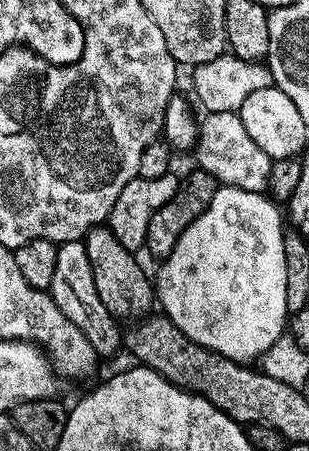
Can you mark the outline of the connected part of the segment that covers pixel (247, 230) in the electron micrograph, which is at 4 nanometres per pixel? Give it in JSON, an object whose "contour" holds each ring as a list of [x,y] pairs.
{"contour":[[[219,186],[216,197],[212,197],[212,205],[208,205],[208,209],[204,209],[204,213],[200,213],[200,217],[196,217],[196,221],[192,221],[188,229],[184,229],[180,241],[176,241],[172,253],[161,260],[156,272],[156,299],[160,304],[161,314],[171,319],[176,329],[180,329],[180,333],[187,335],[192,341],[243,365],[250,365],[260,360],[265,351],[272,348],[273,343],[287,330],[288,273],[284,269],[284,237],[282,236],[284,215],[283,212],[281,215],[278,211],[281,211],[279,204],[261,191],[245,191],[239,187]]]}

